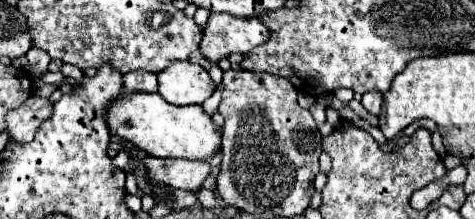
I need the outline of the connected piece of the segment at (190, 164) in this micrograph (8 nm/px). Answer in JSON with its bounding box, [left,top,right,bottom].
[144,157,212,191]

